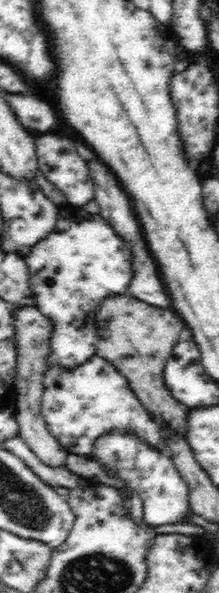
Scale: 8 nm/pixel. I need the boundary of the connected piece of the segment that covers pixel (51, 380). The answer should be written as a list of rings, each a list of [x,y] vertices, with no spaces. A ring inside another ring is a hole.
[[[98,355],[73,368],[49,368],[44,375],[41,409],[49,433],[68,454],[89,457],[93,443],[111,430],[129,432],[153,449],[166,452],[164,431],[112,363]]]

